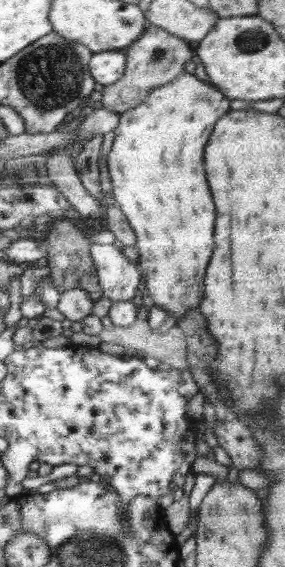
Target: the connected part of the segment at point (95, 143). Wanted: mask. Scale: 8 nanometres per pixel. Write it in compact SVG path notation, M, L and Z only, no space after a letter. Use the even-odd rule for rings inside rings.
M96 135L89 139L79 155L75 157L74 167L80 175L79 179L85 190L96 199L101 198L101 183L99 180L99 157L103 135Z

